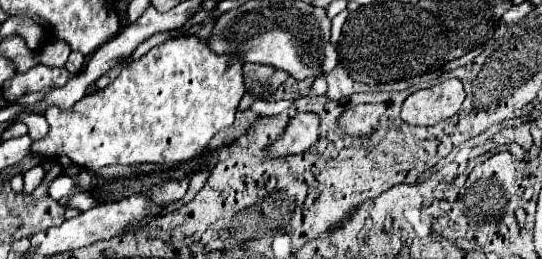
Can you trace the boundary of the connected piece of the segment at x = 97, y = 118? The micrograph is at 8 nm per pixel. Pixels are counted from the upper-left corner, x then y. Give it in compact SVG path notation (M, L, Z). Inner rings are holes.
M173 38L151 48L143 58L127 64L121 74L103 90L87 94L71 108L49 106L45 118L49 132L45 138L31 144L33 154L47 158L69 156L75 164L89 170L99 170L111 164L171 164L187 162L201 154L209 140L223 128L231 126L239 100L245 94L243 62L231 54L215 54L199 38Z

